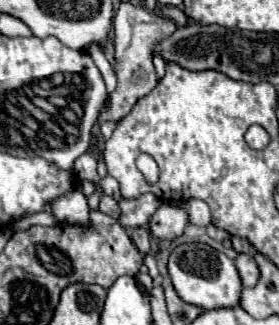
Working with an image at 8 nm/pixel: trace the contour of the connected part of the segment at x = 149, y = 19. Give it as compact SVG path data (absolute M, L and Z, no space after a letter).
M123 2L113 18L113 26L115 26L115 74L117 74L117 88L107 96L107 102L101 106L99 118L97 118L97 126L101 126L103 122L115 122L121 120L123 116L129 114L129 110L133 108L133 104L143 98L145 94L149 94L153 90L153 86L157 84L157 74L155 74L155 66L153 66L153 48L155 44L159 44L161 40L165 40L165 36L171 36L177 28L177 24L171 18L165 16L157 16L151 10L143 8L143 6L135 6L129 2Z

